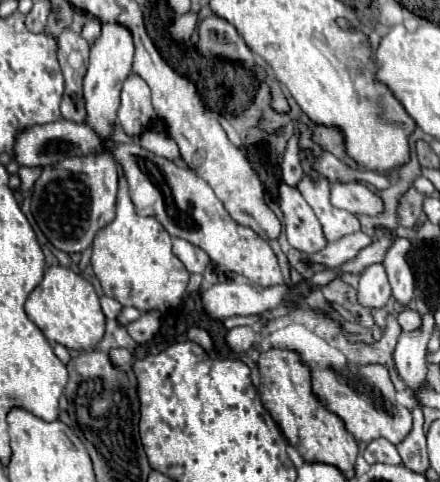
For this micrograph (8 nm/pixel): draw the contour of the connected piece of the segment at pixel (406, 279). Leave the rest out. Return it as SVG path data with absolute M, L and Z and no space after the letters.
M398 237L396 243L388 249L388 255L384 259L384 269L392 287L392 295L402 307L406 307L414 295L414 277L406 261L408 251L410 251L410 241Z

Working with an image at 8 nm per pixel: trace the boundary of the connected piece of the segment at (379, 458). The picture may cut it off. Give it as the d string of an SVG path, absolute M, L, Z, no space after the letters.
M374 439L372 443L368 443L368 447L364 449L364 459L366 463L374 465L374 463L388 463L388 465L400 465L400 455L396 451L396 447L392 443L388 443L386 439Z

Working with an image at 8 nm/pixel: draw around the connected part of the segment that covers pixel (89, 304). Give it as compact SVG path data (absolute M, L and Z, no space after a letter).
M60 265L46 269L42 283L26 301L26 315L40 327L50 343L60 343L68 349L90 351L104 337L106 317L100 309L100 301L92 283Z

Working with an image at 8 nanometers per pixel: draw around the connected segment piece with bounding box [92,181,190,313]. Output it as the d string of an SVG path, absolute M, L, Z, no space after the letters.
M120 181L116 199L116 217L100 229L92 243L92 269L102 285L104 295L138 311L162 311L180 307L190 273L172 253L172 237L152 217L140 217L128 195L126 181Z

